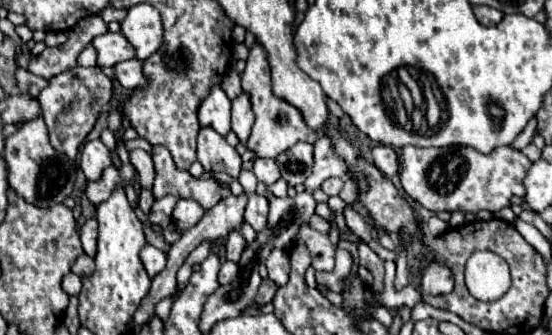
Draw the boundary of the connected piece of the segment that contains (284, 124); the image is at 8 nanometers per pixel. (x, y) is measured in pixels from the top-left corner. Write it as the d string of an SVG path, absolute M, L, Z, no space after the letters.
M255 45L249 53L249 59L247 59L247 67L241 75L241 85L243 85L243 91L249 95L251 99L251 105L253 105L253 113L255 113L255 125L253 125L253 131L251 131L251 137L247 141L247 147L251 151L255 151L257 157L271 157L275 159L279 153L287 151L291 145L295 145L297 141L305 141L305 143L315 143L321 133L317 131L309 131L309 127L305 125L301 113L289 105L287 101L283 99L277 99L273 93L271 93L271 75L269 75L269 63L267 63L267 53L263 51L263 47Z

